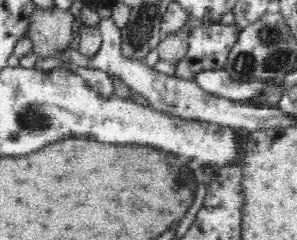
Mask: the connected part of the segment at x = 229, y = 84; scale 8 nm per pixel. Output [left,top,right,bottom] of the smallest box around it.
[195,68,268,101]

